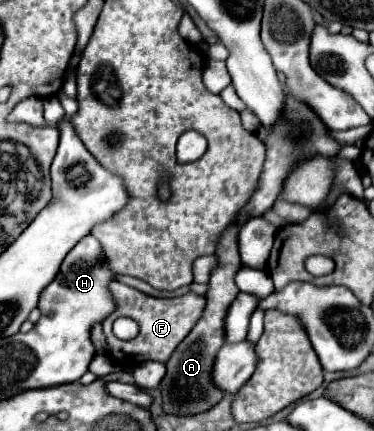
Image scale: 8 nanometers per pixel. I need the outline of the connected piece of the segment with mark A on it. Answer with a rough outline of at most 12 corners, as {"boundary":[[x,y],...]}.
{"boundary":[[238,227],[220,237],[206,309],[164,363],[162,409],[196,415],[224,391],[212,381],[224,315],[238,295]]}

